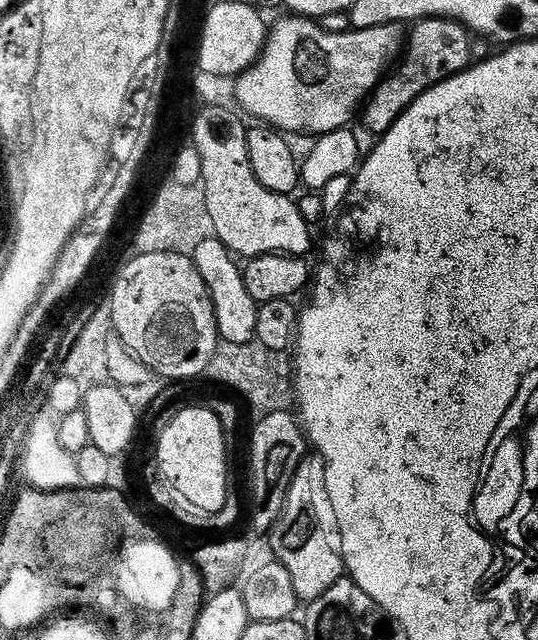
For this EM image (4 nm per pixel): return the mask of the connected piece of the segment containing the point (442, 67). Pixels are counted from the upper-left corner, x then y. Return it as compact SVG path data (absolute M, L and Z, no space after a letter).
M421 19L410 24L405 50L394 64L393 70L379 80L369 96L369 101L362 104L361 122L373 132L385 132L393 125L396 117L407 110L409 104L414 103L417 96L424 95L442 79L464 71L469 66L467 38L467 28L452 19Z

